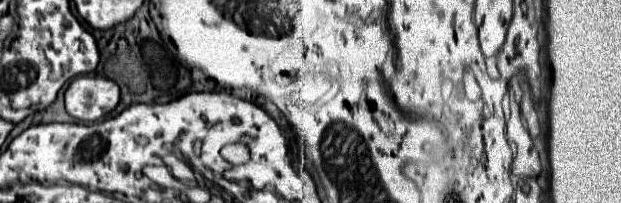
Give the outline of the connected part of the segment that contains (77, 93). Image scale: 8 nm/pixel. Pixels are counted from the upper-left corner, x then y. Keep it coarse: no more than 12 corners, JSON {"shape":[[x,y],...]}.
{"shape":[[78,76],[66,88],[66,112],[82,122],[108,116],[120,88]]}

